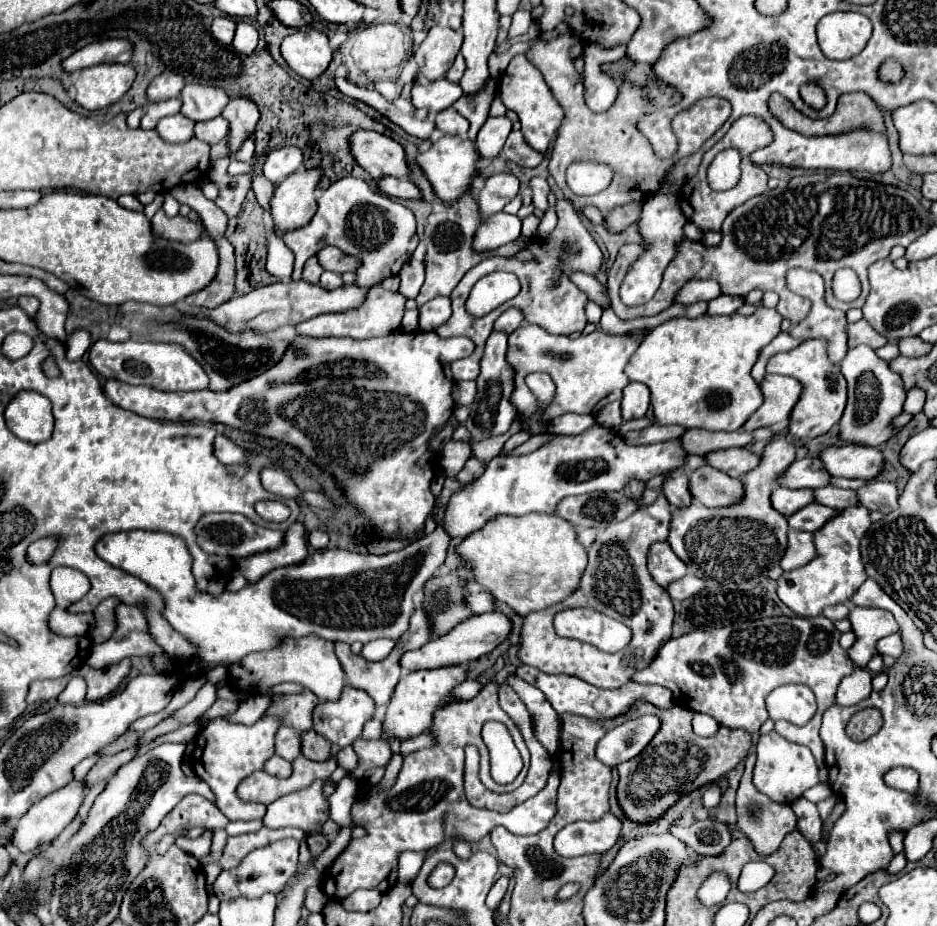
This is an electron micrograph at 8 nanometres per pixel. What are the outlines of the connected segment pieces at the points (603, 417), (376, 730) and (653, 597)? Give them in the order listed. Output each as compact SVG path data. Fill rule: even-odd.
M613 401L596 413L596 423L602 427L618 427L622 423L620 401Z
M372 717L372 719L364 725L362 735L368 737L368 739L380 739L380 737L382 737L382 721L380 721L378 717Z
M660 495L650 507L632 513L626 521L608 525L588 549L588 567L582 575L580 587L562 603L542 611L534 611L524 619L518 659L544 673L574 675L602 689L622 687L638 669L648 665L656 657L656 651L660 651L660 647L672 635L672 597L666 589L654 583L646 569L650 545L656 541L666 541L668 537L670 513L672 505L664 495ZM570 607L592 607L594 611L624 623L632 629L632 641L618 653L604 653L588 643L576 643L558 637L552 625L554 615Z

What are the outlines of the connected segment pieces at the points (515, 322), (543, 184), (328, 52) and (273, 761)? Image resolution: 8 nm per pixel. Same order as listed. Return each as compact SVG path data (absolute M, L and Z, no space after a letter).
M508 309L508 311L504 311L498 319L496 319L496 323L494 323L494 329L496 331L504 331L506 335L510 335L510 331L516 331L520 325L522 325L522 321L524 321L524 315L518 311L518 309Z
M532 179L530 181L530 189L532 189L532 203L536 209L540 211L548 211L550 205L548 202L548 194L550 187L544 179Z
M304 29L284 39L282 57L300 77L316 79L328 69L332 61L332 49L322 31Z
M274 755L264 763L264 771L268 771L268 775L276 775L276 777L284 779L292 773L292 765L290 765L290 761L284 761L282 757Z

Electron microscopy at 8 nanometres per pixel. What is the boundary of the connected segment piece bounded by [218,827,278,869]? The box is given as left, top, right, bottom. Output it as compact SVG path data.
M262 827L260 831L256 833L248 833L248 835L238 835L238 837L228 837L226 841L226 847L222 851L222 857L220 857L220 867L222 869L232 869L236 867L252 849L256 847L262 847L262 845L268 845L272 841L278 839L278 831L272 831L272 829L266 829Z

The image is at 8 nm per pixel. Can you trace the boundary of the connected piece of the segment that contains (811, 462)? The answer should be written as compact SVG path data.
M806 457L800 461L794 461L784 475L780 475L780 479L776 479L776 483L780 487L790 487L790 489L800 489L800 487L810 487L810 489L818 489L828 485L830 475L824 471L820 459L816 457Z

